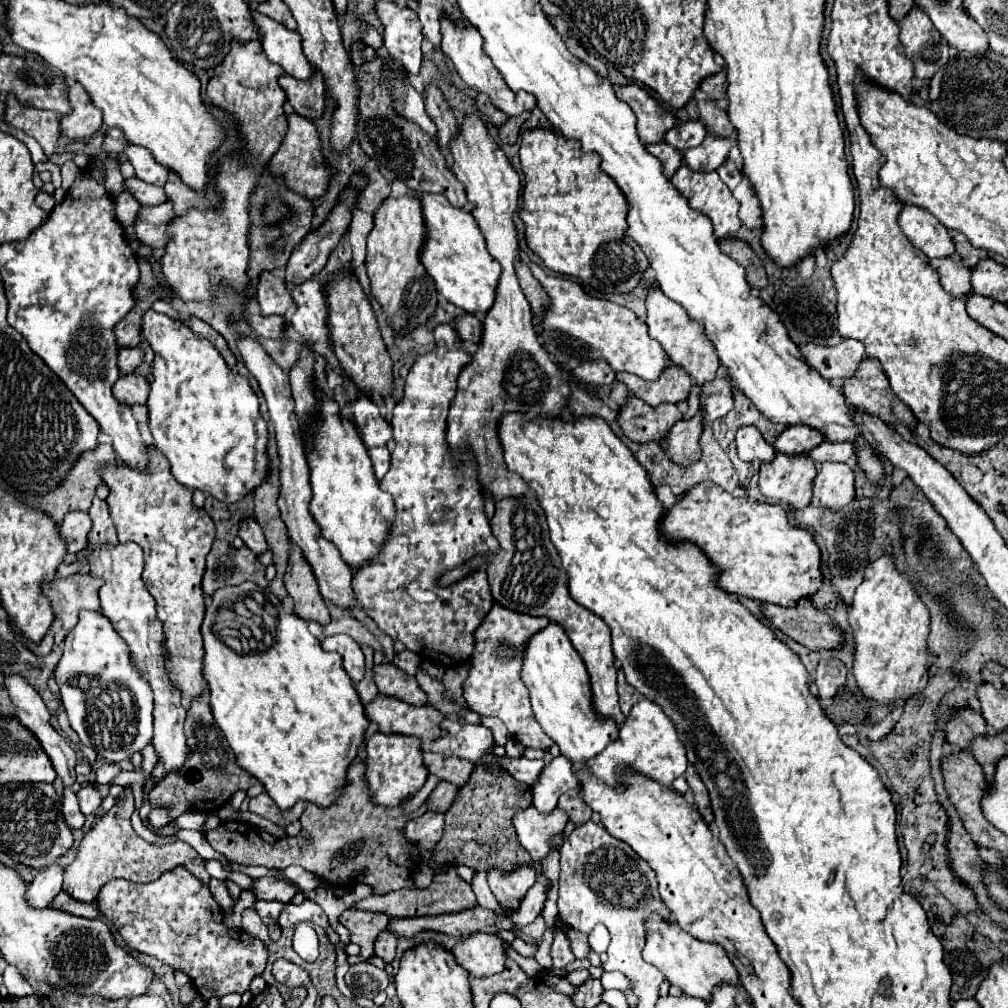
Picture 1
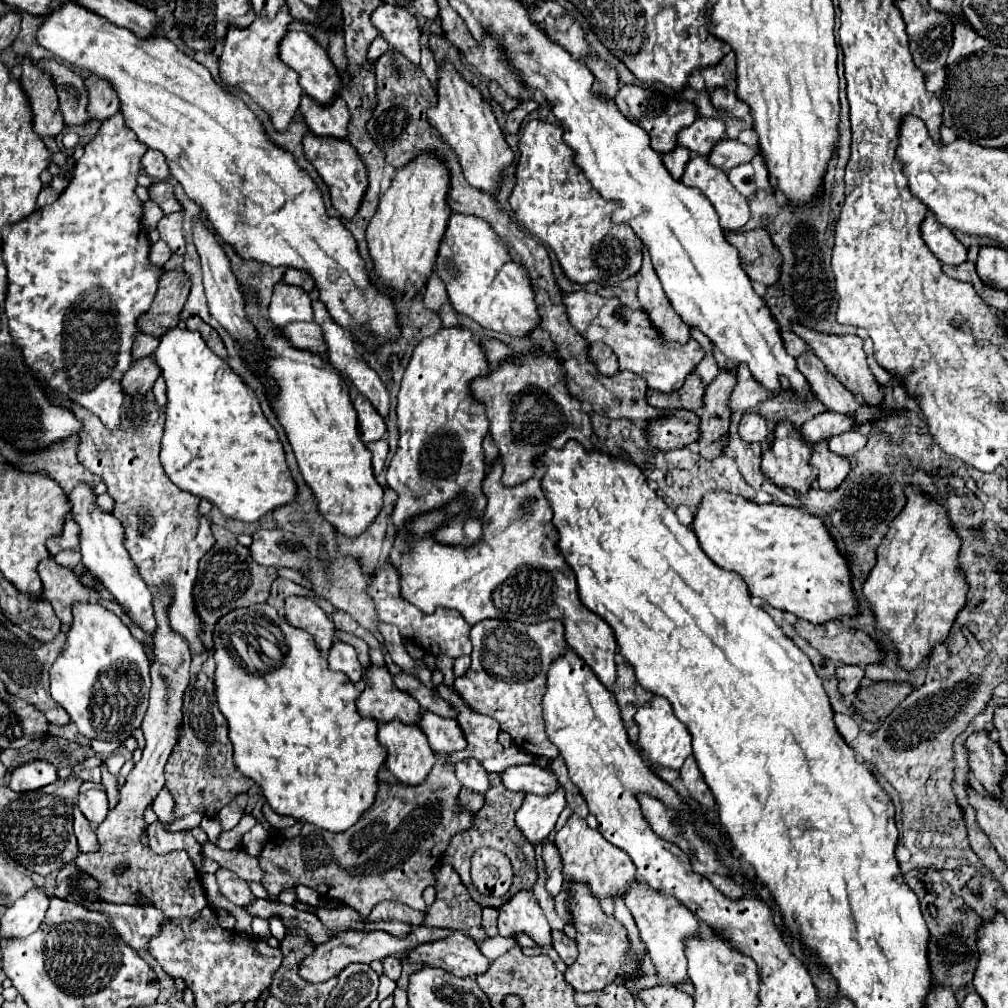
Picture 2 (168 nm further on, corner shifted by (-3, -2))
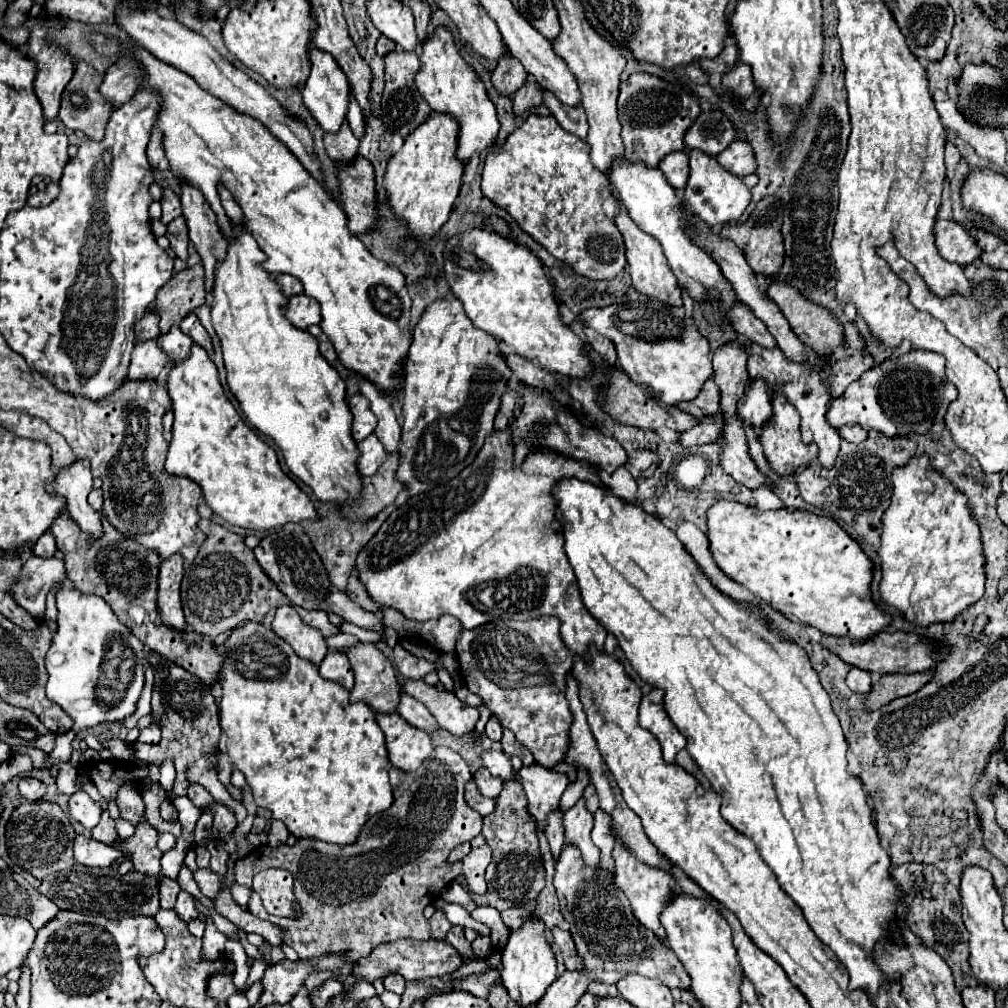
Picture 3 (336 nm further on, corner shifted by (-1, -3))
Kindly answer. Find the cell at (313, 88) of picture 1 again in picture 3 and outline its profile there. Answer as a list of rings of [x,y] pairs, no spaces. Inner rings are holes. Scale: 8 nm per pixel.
[[[342,124],[336,134],[326,134],[324,146],[328,156],[340,164],[350,164],[358,156],[358,138],[352,134],[348,124]]]

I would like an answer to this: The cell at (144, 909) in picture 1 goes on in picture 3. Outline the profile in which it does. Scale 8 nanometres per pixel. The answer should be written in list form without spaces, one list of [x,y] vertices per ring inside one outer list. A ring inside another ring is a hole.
[[[212,976],[208,984],[208,992],[210,992],[210,998],[218,1002],[226,1002],[228,996],[236,994],[238,990],[232,984],[232,976]]]

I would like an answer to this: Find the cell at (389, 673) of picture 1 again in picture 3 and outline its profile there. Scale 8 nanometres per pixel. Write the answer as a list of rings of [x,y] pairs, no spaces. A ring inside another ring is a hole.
[[[404,680],[404,692],[422,702],[442,730],[448,730],[454,736],[474,732],[480,718],[478,710],[460,702],[452,692],[442,692],[434,686],[428,686],[424,680]]]

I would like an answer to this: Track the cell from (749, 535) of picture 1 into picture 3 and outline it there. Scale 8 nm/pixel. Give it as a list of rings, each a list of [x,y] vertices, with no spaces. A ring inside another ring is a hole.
[[[720,500],[708,512],[708,540],[718,568],[730,580],[746,586],[754,596],[792,622],[814,626],[830,636],[848,636],[852,640],[870,640],[892,622],[892,616],[884,614],[870,594],[874,562],[864,554],[860,544],[828,516],[802,510],[762,512],[740,502]]]

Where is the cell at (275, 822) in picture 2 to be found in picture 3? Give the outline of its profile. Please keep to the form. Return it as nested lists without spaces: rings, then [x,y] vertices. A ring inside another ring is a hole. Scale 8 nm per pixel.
[[[274,820],[274,822],[270,824],[268,844],[270,844],[272,848],[278,848],[278,846],[286,844],[286,840],[288,840],[288,828],[286,828],[280,820]]]

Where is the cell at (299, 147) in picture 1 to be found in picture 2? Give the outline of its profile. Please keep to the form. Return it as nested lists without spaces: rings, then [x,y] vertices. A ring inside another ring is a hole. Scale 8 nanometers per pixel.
[[[306,133],[302,139],[304,145],[304,155],[306,159],[314,165],[322,181],[328,185],[332,207],[342,215],[342,217],[352,217],[356,213],[356,207],[360,205],[360,199],[368,187],[368,175],[364,171],[364,165],[360,163],[356,151],[352,145],[344,139],[332,139],[332,137],[318,137],[314,133]]]

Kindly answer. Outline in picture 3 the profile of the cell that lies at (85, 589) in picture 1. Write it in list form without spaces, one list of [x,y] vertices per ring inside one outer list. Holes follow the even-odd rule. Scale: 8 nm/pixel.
[[[28,558],[20,570],[18,582],[10,588],[14,602],[24,608],[30,616],[42,618],[46,610],[46,594],[54,582],[66,580],[66,568],[62,560],[56,558]]]

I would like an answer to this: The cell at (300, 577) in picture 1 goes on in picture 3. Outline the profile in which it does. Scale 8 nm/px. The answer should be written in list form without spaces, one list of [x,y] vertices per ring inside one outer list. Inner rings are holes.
[[[288,604],[280,606],[276,610],[272,630],[276,632],[276,636],[286,640],[300,658],[304,658],[316,666],[324,660],[324,656],[328,652],[324,636],[316,628],[302,624],[302,620],[296,616],[296,610]]]

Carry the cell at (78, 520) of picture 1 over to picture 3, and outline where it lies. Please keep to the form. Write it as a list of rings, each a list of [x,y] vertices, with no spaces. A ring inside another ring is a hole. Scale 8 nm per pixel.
[[[44,532],[44,534],[36,540],[36,544],[34,544],[34,548],[32,548],[32,554],[34,554],[34,556],[40,556],[40,558],[52,558],[54,552],[56,552],[54,536],[50,536],[50,532]]]

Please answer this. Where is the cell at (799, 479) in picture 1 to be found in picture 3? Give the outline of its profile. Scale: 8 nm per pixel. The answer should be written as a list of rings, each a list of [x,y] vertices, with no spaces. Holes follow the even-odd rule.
[[[774,390],[772,392],[772,416],[770,420],[762,426],[762,436],[760,442],[764,446],[764,454],[768,458],[768,462],[772,464],[772,468],[778,474],[794,474],[800,466],[808,464],[812,458],[812,448],[808,444],[802,442],[800,438],[800,416],[796,412],[796,408],[788,402],[788,398],[782,394],[782,390]]]

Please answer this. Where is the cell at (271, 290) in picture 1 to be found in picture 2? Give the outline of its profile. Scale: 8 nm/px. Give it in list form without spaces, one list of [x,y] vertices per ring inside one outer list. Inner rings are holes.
[[[278,283],[274,287],[268,313],[270,321],[278,327],[290,321],[312,321],[310,295],[304,293],[300,287]]]

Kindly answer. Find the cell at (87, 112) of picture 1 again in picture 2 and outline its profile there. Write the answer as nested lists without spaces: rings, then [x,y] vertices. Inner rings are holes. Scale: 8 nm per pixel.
[[[96,79],[88,85],[88,115],[90,121],[104,121],[112,117],[120,109],[120,101],[116,99],[116,93],[104,83],[102,79]]]

